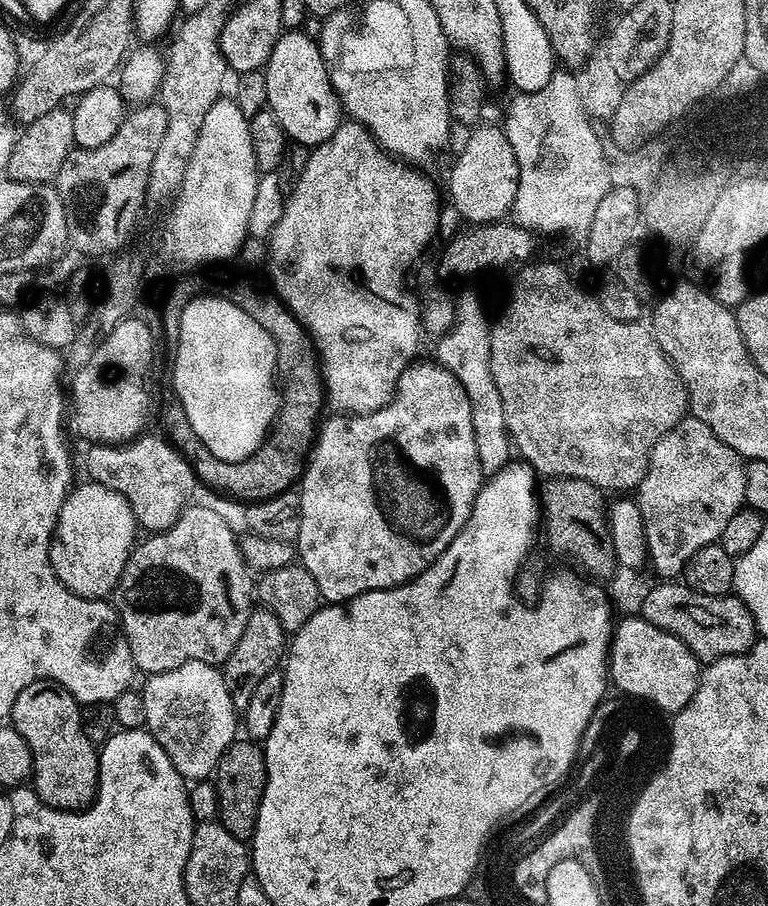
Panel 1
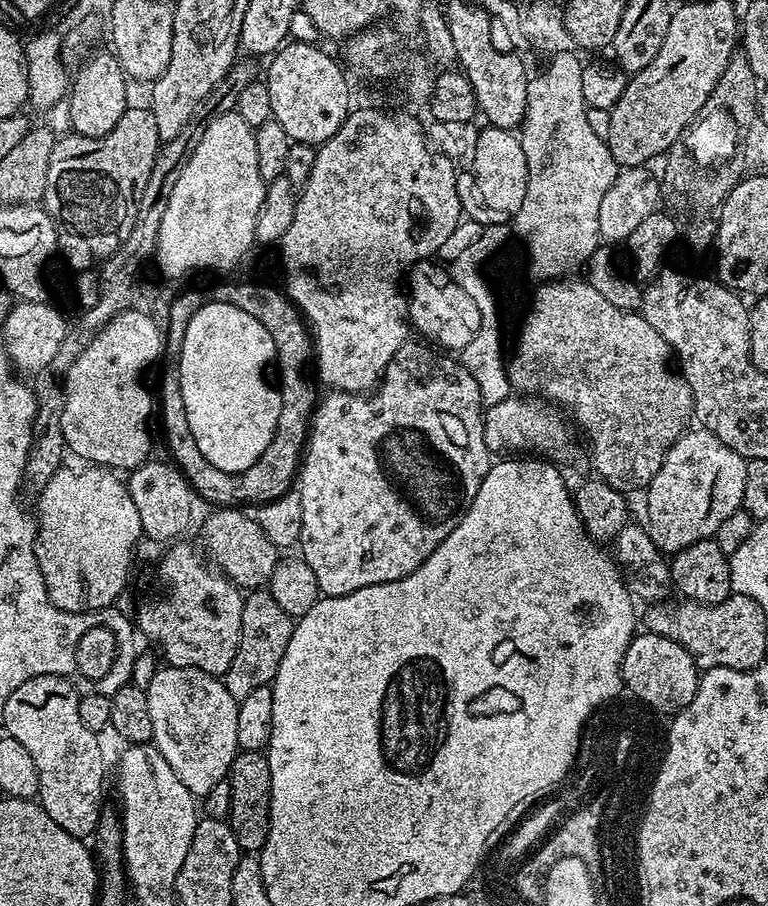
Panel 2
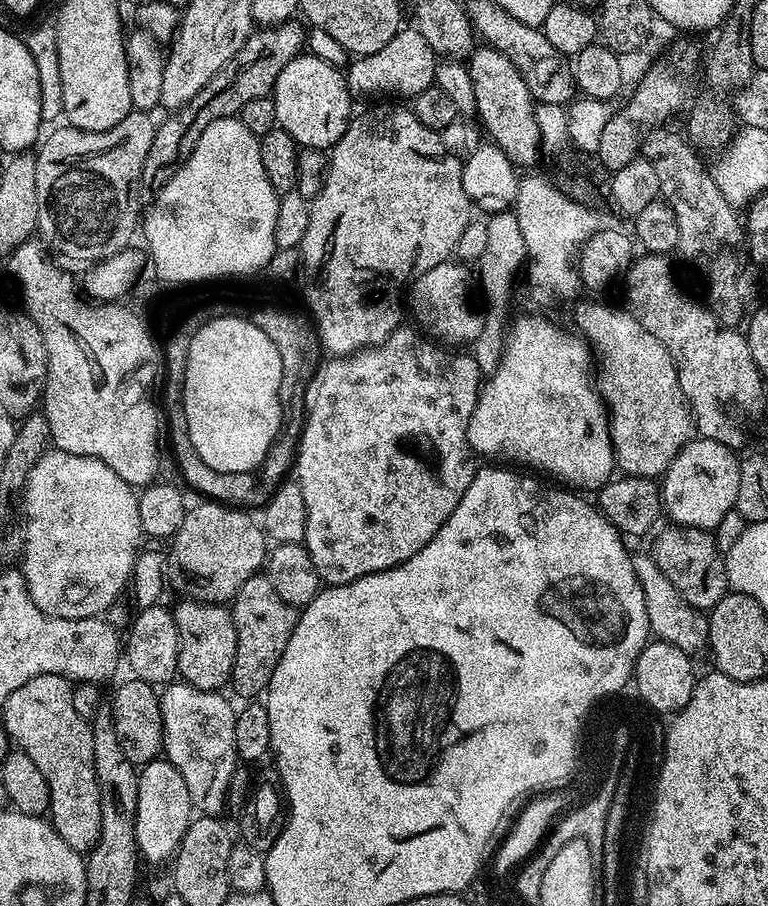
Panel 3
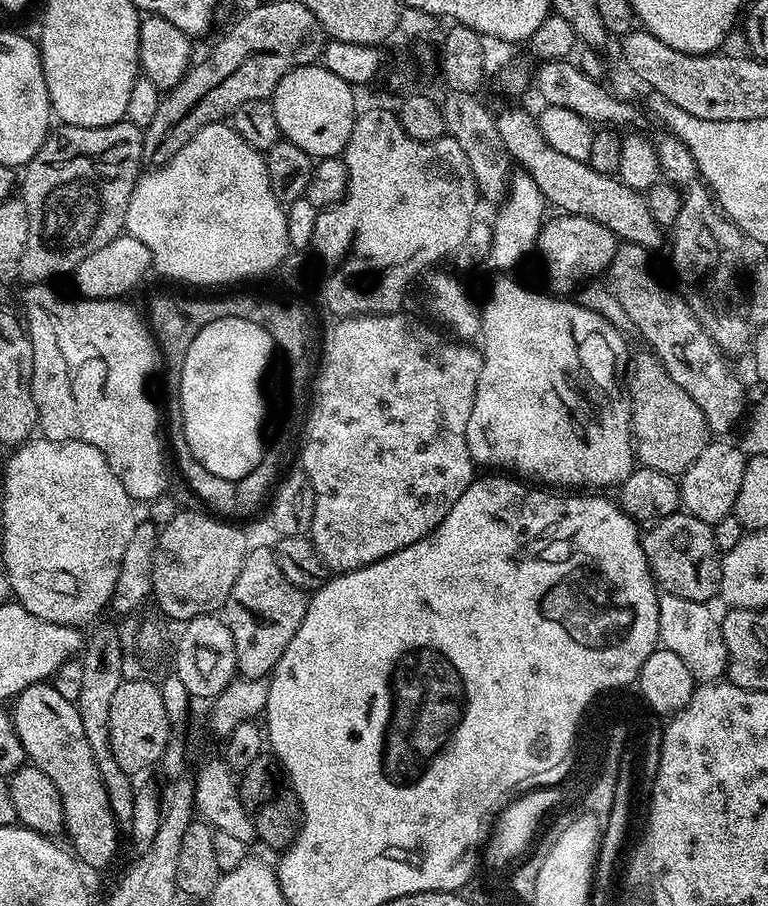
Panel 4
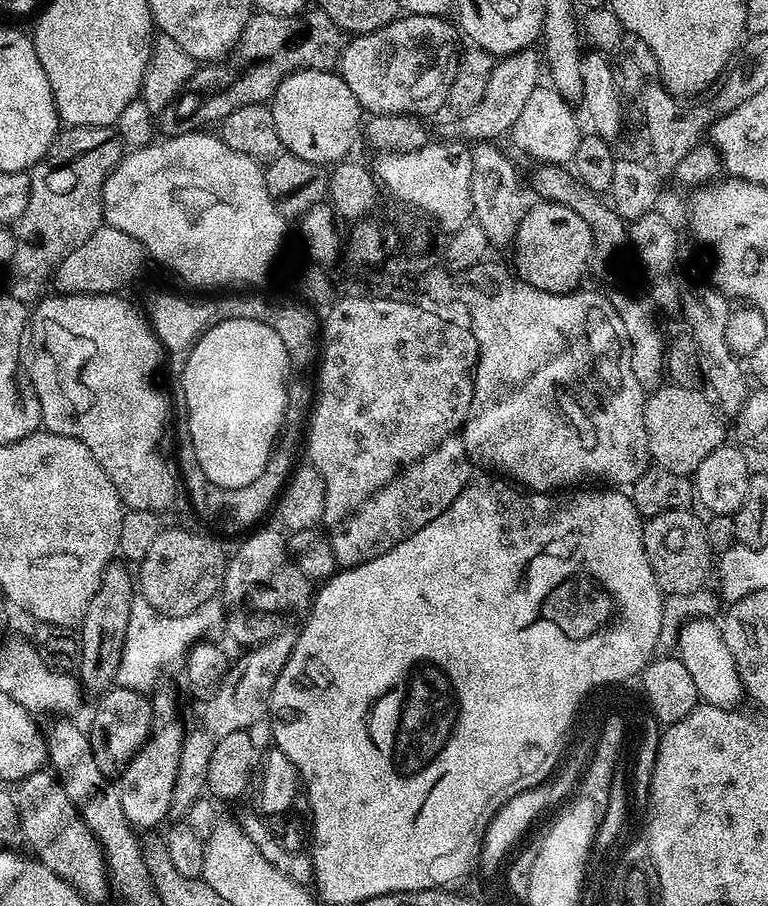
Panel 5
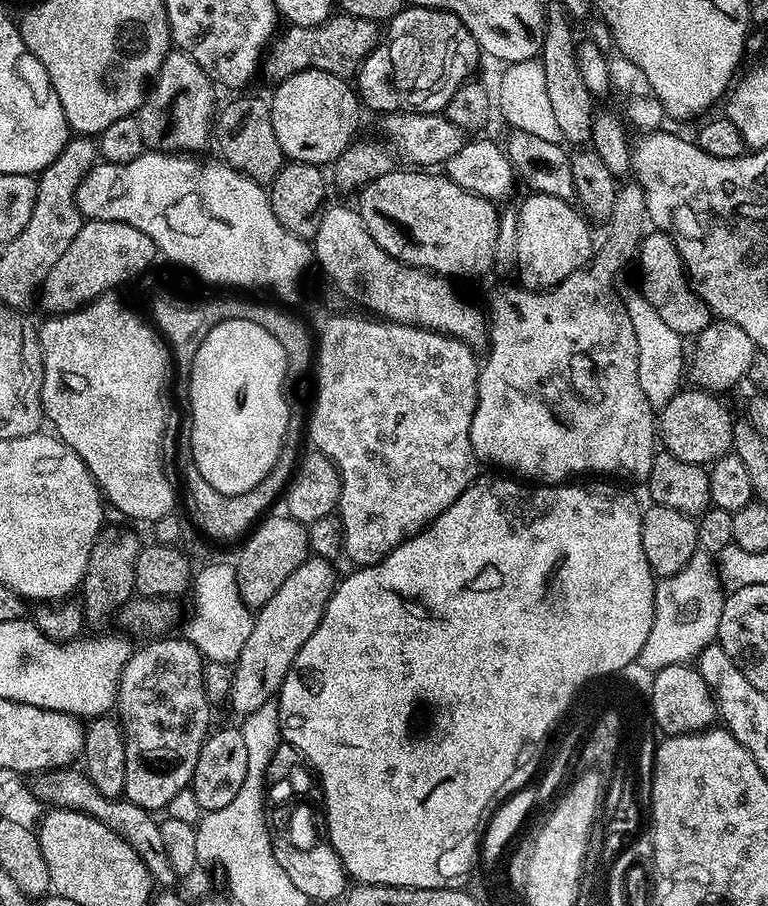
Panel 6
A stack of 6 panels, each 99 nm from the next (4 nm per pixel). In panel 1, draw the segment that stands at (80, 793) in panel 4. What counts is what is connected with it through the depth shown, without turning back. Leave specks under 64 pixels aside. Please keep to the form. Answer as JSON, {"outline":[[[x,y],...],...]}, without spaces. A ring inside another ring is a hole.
{"outline":[[[39,680],[18,698],[14,706],[10,723],[26,738],[32,755],[32,778],[36,797],[49,804],[51,808],[78,812],[88,807],[96,799],[96,783],[100,773],[100,757],[97,745],[90,742],[84,733],[81,705],[55,680]]]}

